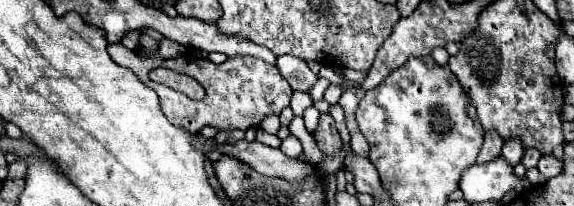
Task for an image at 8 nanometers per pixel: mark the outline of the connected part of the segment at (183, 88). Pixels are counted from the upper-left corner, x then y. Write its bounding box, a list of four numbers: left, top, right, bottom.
[149,67,205,100]

